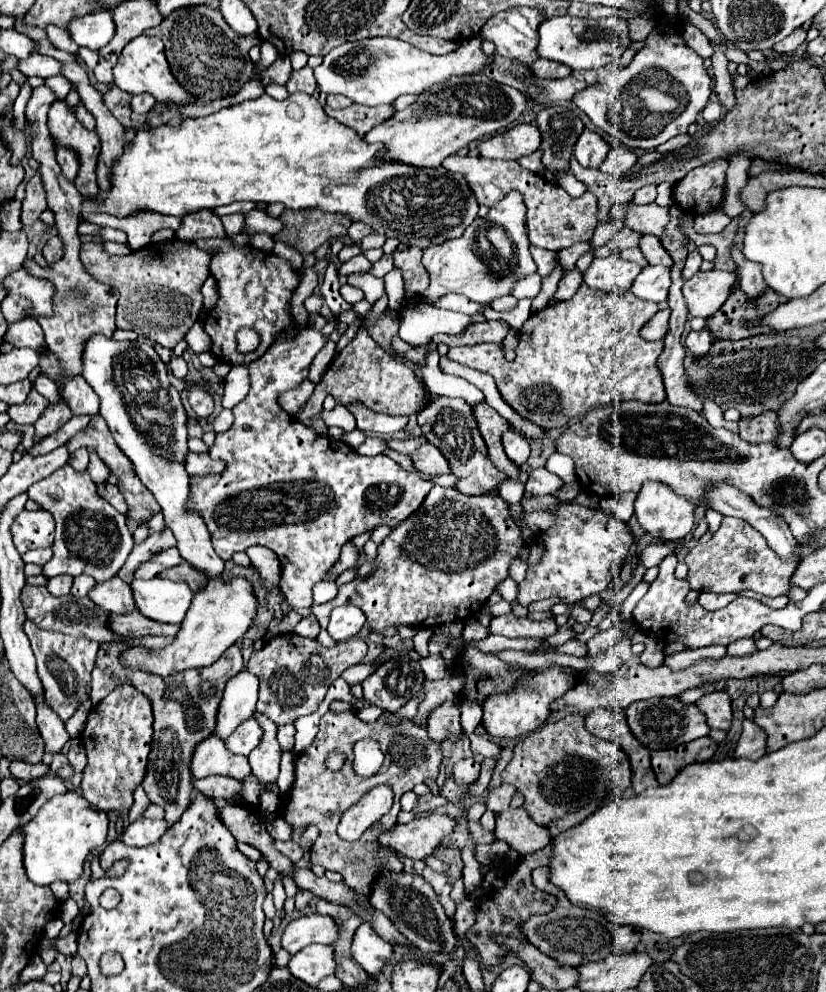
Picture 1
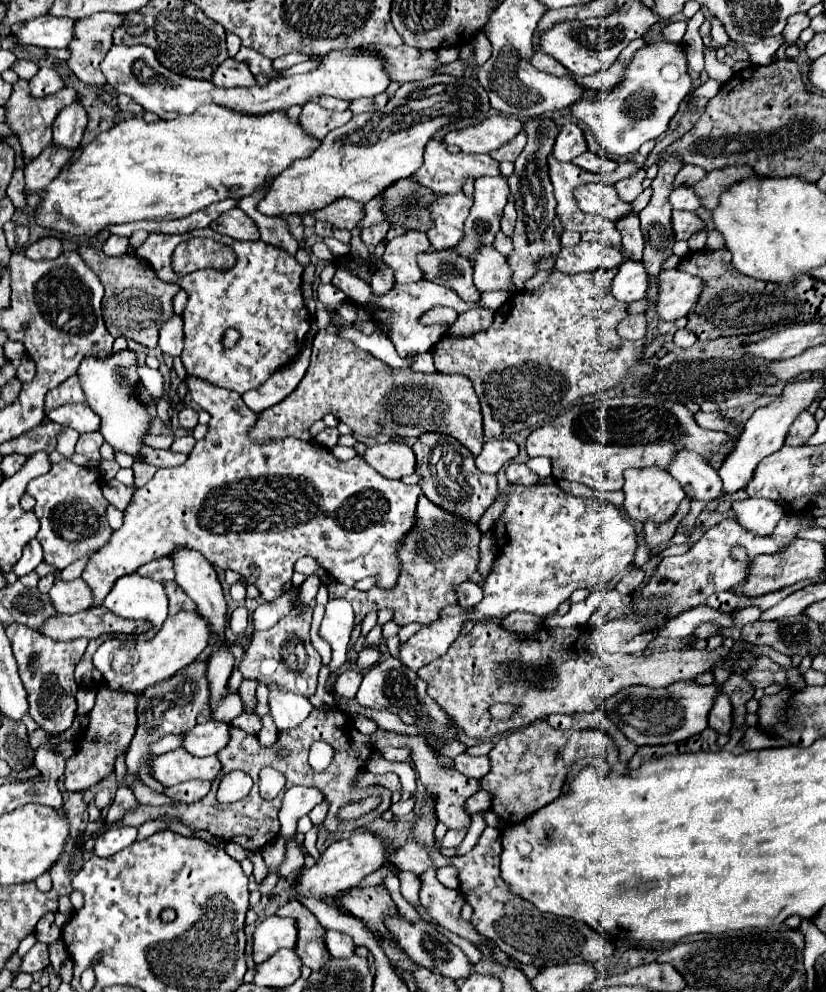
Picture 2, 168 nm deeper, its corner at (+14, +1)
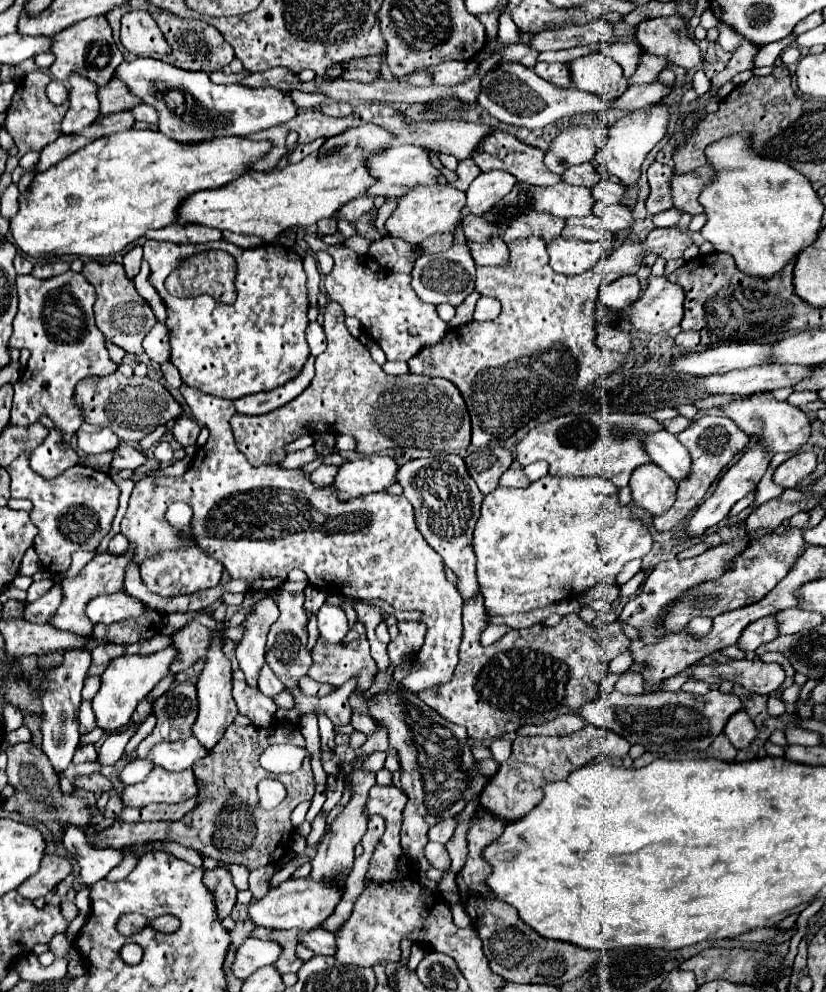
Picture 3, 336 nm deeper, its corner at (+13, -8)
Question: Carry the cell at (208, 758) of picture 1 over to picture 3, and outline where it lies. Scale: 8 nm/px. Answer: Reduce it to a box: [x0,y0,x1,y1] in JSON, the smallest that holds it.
[121,766,197,806]

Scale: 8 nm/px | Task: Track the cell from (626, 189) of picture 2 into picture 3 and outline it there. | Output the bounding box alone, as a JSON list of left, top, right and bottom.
[593,180,627,204]

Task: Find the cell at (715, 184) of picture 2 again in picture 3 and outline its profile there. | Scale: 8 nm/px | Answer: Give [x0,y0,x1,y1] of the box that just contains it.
[671,166,715,216]

